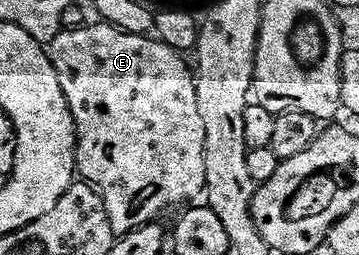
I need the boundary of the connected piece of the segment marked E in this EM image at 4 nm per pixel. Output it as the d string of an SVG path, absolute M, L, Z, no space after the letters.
M85 24L80 29L61 29L58 37L50 44L50 57L58 72L62 92L70 104L70 112L74 116L74 124L76 125L76 173L104 201L104 207L108 213L108 223L113 235L123 236L140 226L155 223L159 219L156 217L163 210L170 209L171 206L181 205L180 207L183 207L185 204L191 203L193 201L191 198L204 190L204 181L206 180L206 128L202 124L202 112L198 112L196 80L193 71L191 69L188 71L187 64L180 59L183 58L181 51L172 50L165 42L152 36L128 34L114 26L99 25Z

